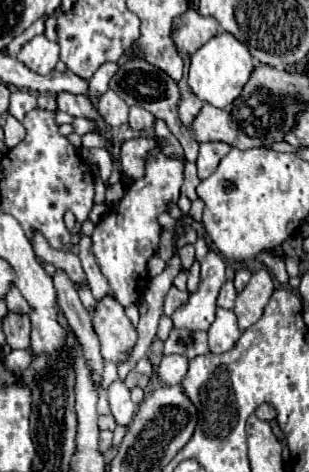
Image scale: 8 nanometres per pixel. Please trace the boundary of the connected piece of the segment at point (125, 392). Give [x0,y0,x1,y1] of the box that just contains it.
[108,379,136,425]

